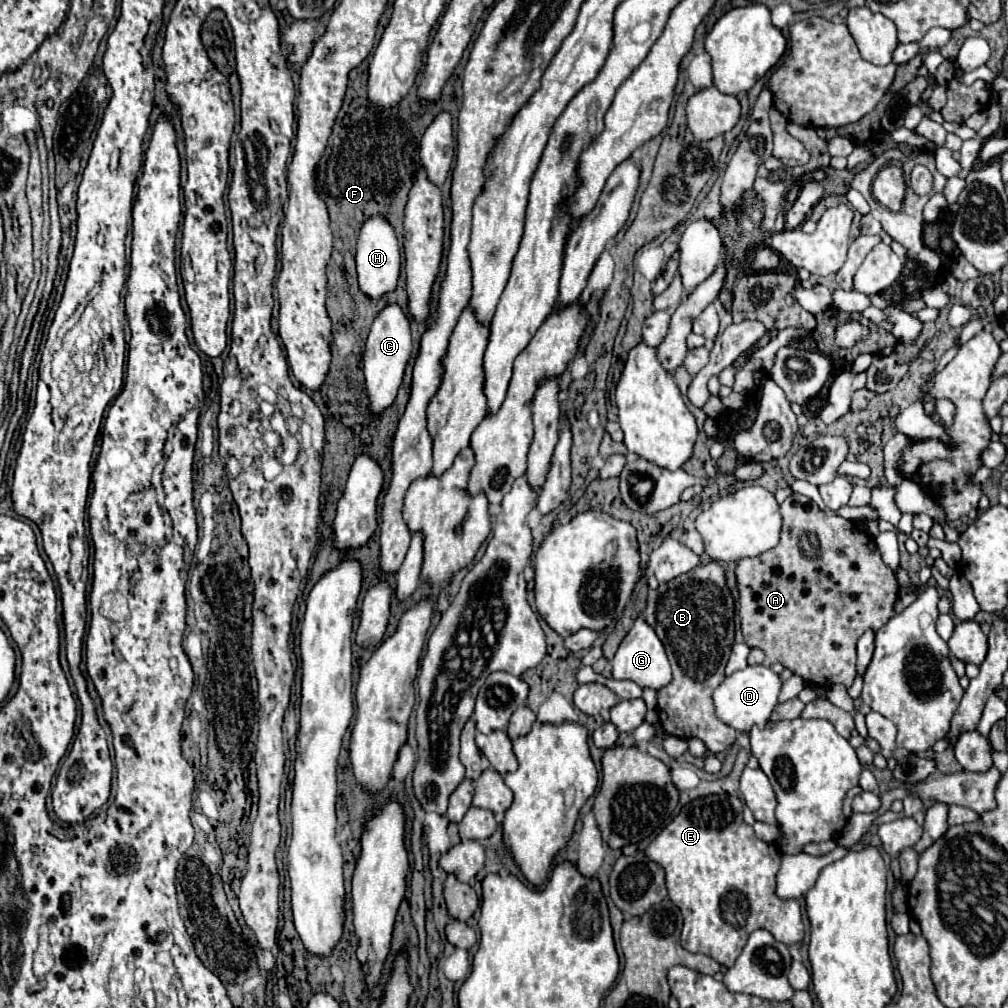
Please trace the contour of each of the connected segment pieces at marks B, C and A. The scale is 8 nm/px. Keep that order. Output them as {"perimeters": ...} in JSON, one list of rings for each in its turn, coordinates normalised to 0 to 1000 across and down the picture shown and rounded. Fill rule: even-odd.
{"perimeters":[[[[704,557],[702,561],[692,561],[690,564],[673,570],[671,574],[663,578],[655,578],[651,586],[643,590],[643,600],[639,604],[641,618],[651,626],[653,634],[657,636],[661,650],[667,660],[669,674],[653,684],[653,707],[655,707],[655,719],[661,727],[671,729],[675,733],[692,731],[698,735],[700,743],[704,747],[716,747],[730,735],[730,723],[716,717],[708,707],[706,697],[706,686],[718,676],[718,662],[724,650],[724,644],[728,640],[728,592],[720,580],[720,568],[718,563],[710,557]]],[[[385,301],[371,316],[363,346],[361,346],[361,372],[363,372],[363,386],[367,394],[367,408],[377,410],[383,404],[387,404],[393,396],[395,384],[399,380],[399,372],[403,366],[403,360],[409,350],[409,332],[407,332],[407,316],[397,307],[395,301]]],[[[786,489],[774,501],[774,507],[776,507],[776,513],[778,513],[774,539],[768,545],[764,545],[764,547],[752,551],[752,553],[732,557],[732,563],[730,563],[730,574],[732,574],[732,584],[734,584],[734,614],[736,614],[736,628],[738,628],[740,640],[742,642],[752,642],[752,644],[756,644],[760,648],[760,654],[758,654],[760,662],[764,662],[766,658],[776,658],[778,662],[782,662],[790,670],[794,670],[802,680],[812,680],[812,682],[821,684],[827,678],[835,678],[835,680],[843,682],[847,672],[849,672],[849,636],[851,636],[851,632],[859,624],[871,624],[871,622],[879,620],[889,610],[887,608],[887,598],[889,598],[889,592],[891,592],[889,570],[873,555],[873,547],[871,547],[867,535],[859,527],[851,525],[849,519],[845,519],[845,517],[841,517],[841,515],[837,515],[833,511],[817,509],[806,495],[802,495],[802,493],[794,491],[794,489]]]]}

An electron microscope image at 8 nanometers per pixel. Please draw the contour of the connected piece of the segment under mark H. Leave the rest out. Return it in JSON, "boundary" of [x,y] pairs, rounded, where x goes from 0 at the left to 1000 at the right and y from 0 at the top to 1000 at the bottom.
{"boundary":[[[369,213],[363,217],[363,221],[357,227],[355,233],[355,243],[353,243],[353,267],[355,267],[355,281],[357,287],[367,295],[367,297],[377,297],[381,291],[391,289],[397,273],[397,247],[395,247],[395,237],[387,221],[379,217],[379,213]]]}

